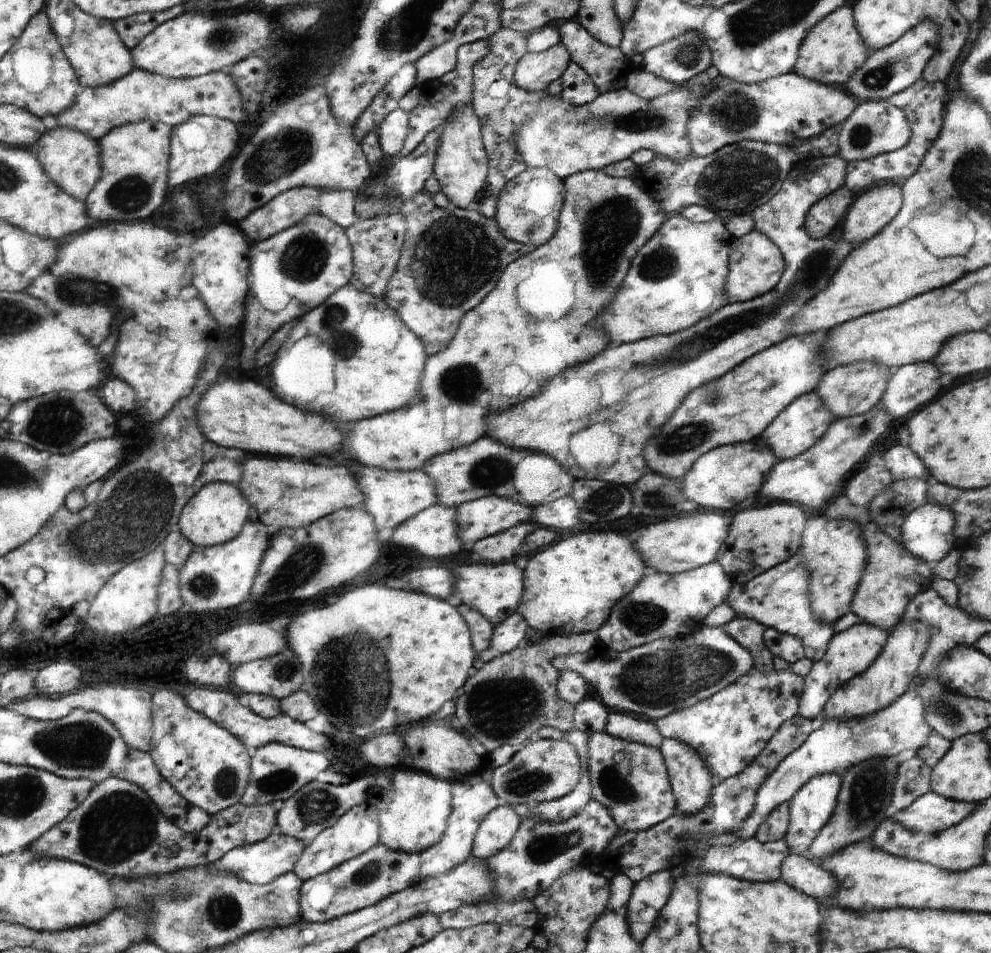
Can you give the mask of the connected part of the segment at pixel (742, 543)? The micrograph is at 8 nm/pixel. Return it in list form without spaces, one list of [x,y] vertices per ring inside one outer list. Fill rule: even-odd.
[[[784,502],[742,510],[733,518],[732,536],[727,537],[728,544],[723,544],[724,552],[720,552],[719,564],[732,584],[740,585],[750,583],[756,576],[791,559],[800,544],[803,544],[802,538],[808,520],[802,508]]]

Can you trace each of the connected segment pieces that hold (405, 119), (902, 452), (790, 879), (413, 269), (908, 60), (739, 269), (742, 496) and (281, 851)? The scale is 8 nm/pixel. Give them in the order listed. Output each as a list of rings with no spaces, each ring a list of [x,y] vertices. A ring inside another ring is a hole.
[[[398,108],[390,112],[377,128],[383,153],[394,157],[403,148],[409,134],[409,114]]]
[[[894,446],[885,453],[886,466],[896,481],[931,481],[927,468],[919,456],[909,446]]]
[[[788,856],[783,864],[782,880],[791,888],[816,899],[832,897],[836,890],[835,879],[806,857]]]
[[[365,189],[358,192],[356,198],[355,212],[364,220],[379,214],[394,214],[394,212],[400,212],[402,208],[404,208],[402,214],[408,216],[408,220],[412,220],[412,224],[408,222],[408,230],[412,232],[412,236],[407,236],[408,244],[403,244],[404,252],[400,254],[398,266],[391,279],[388,280],[387,292],[382,299],[391,310],[396,312],[400,321],[423,342],[424,349],[429,356],[436,355],[447,348],[447,345],[454,339],[463,316],[475,307],[479,307],[498,286],[508,264],[529,254],[534,249],[532,246],[507,240],[499,230],[495,218],[490,219],[480,212],[455,207],[454,210],[436,208],[436,204],[426,192],[417,193],[404,206],[397,199],[390,199],[386,196],[376,199],[366,195]]]
[[[925,19],[901,39],[888,47],[871,52],[867,63],[855,73],[844,87],[846,92],[858,97],[862,102],[866,100],[890,100],[893,95],[912,87],[922,77],[924,68],[928,64],[941,41],[939,26],[933,19]]]
[[[752,230],[732,242],[731,275],[727,276],[726,294],[728,303],[742,303],[775,291],[780,276],[786,271],[783,254],[770,238]]]
[[[760,439],[714,448],[707,455],[700,456],[687,475],[679,480],[681,496],[688,502],[698,504],[701,510],[712,508],[728,512],[736,504],[758,494],[776,460],[778,458]]]
[[[276,831],[260,843],[232,850],[227,856],[214,863],[213,868],[222,873],[226,871],[228,875],[236,876],[249,884],[269,885],[275,879],[279,879],[281,875],[294,870],[304,848],[305,842],[295,840]]]

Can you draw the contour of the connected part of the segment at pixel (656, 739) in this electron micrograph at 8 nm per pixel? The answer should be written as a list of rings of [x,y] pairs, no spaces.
[[[619,711],[612,712],[606,732],[612,737],[622,738],[622,741],[633,741],[658,748],[664,740],[659,734],[658,726],[652,721]]]

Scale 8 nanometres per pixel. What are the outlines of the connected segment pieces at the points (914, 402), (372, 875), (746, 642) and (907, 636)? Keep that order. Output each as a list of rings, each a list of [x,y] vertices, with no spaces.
[[[930,361],[905,365],[896,370],[891,370],[890,374],[887,381],[887,389],[883,393],[882,400],[880,400],[878,406],[892,419],[902,418],[902,416],[918,410],[920,406],[926,406],[940,392],[941,382],[938,382],[938,380],[940,380],[942,374]]]
[[[466,776],[464,780],[456,780],[452,784],[452,799],[456,800],[456,812],[452,812],[452,824],[447,824],[448,832],[443,833],[444,840],[438,841],[427,851],[404,853],[389,850],[386,845],[377,843],[340,867],[304,881],[300,892],[302,919],[312,923],[326,923],[377,904],[389,895],[401,892],[423,879],[450,872],[456,866],[463,864],[471,856],[478,828],[482,826],[488,814],[495,811],[502,802],[480,776]]]
[[[735,617],[724,627],[725,632],[740,645],[748,650],[756,660],[756,670],[759,672],[770,672],[774,670],[773,656],[765,645],[765,631],[762,624],[748,619],[747,617]]]
[[[922,621],[901,622],[891,632],[887,645],[875,663],[831,697],[831,701],[822,711],[826,720],[855,719],[872,715],[887,708],[907,692],[908,684],[918,676],[920,664],[929,648],[929,627]]]

